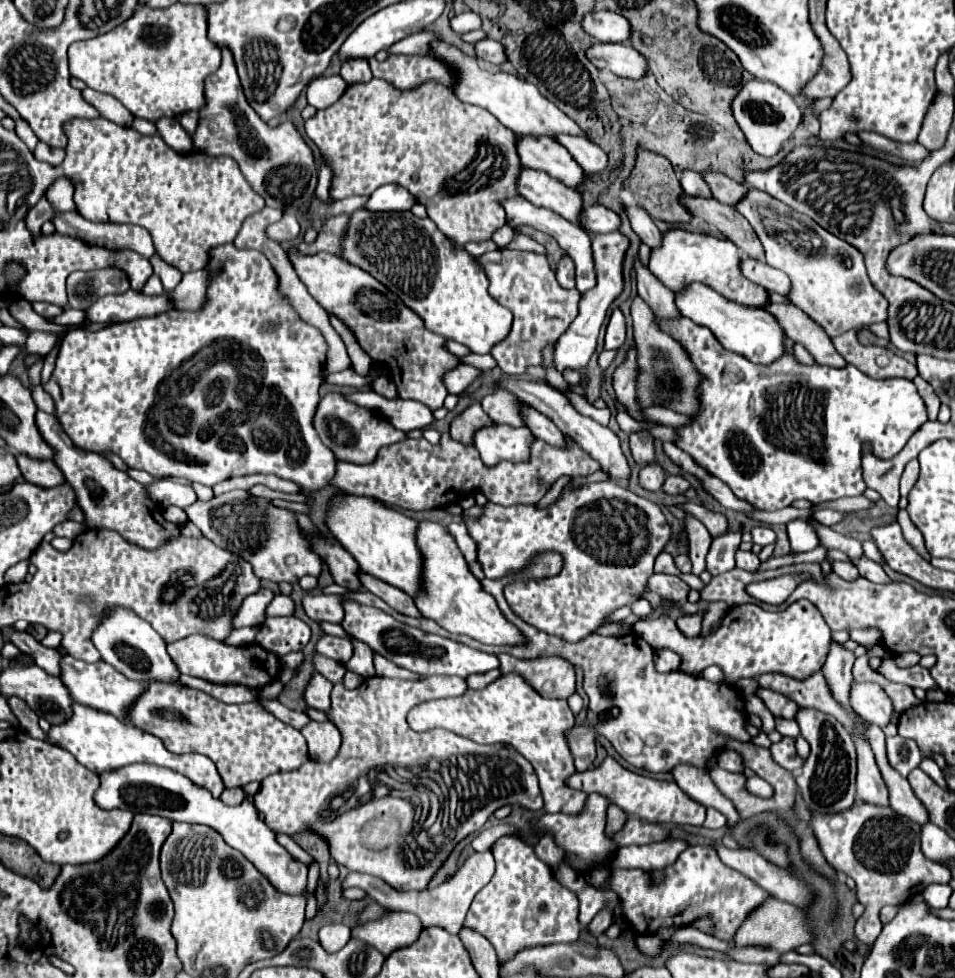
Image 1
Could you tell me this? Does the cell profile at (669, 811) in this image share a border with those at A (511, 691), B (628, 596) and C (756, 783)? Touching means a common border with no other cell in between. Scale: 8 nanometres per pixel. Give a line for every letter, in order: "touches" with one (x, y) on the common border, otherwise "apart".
A: touches (575, 788)
B: apart
C: apart

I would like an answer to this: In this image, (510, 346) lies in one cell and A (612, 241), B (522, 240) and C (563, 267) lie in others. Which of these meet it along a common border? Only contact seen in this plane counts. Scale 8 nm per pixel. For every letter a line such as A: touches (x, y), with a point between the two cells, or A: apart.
A: touches (572, 321)
B: touches (525, 251)
C: touches (559, 282)

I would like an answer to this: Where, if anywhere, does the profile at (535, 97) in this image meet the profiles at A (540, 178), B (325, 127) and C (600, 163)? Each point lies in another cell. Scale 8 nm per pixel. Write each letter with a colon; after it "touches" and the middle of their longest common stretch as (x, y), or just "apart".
A: apart
B: touches (488, 112)
C: touches (572, 135)

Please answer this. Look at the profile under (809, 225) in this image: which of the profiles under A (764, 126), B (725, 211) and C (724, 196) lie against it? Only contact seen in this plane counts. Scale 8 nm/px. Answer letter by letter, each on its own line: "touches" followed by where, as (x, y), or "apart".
A: apart
B: touches (753, 229)
C: touches (744, 197)

